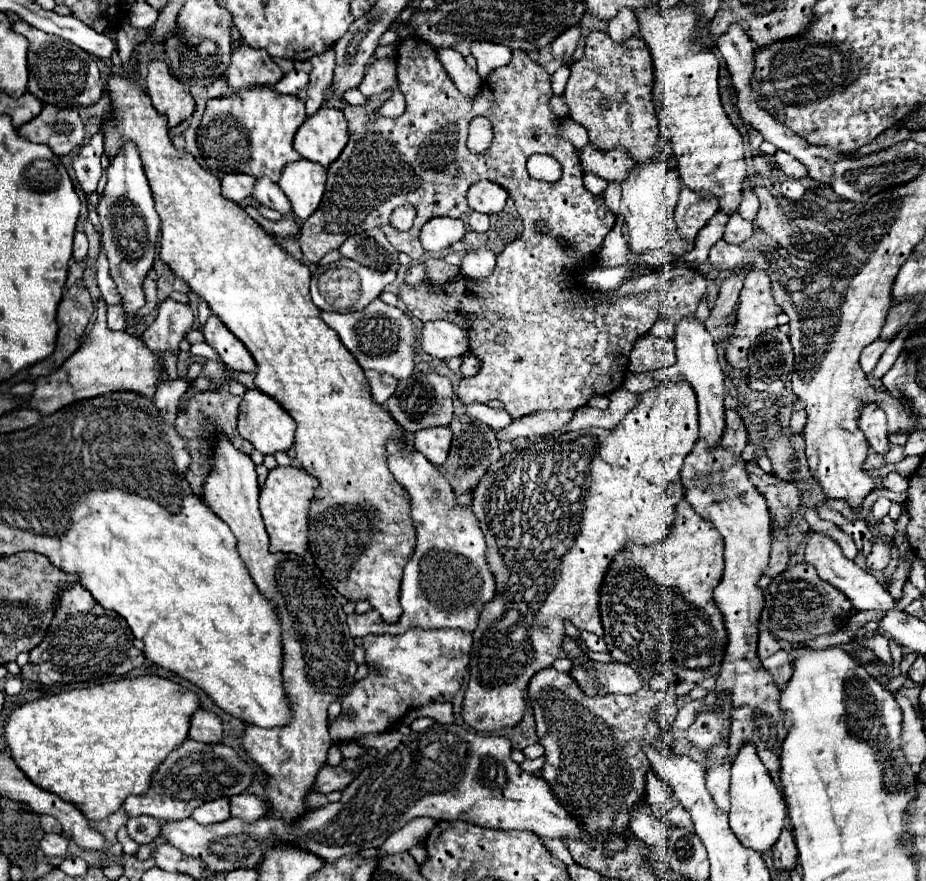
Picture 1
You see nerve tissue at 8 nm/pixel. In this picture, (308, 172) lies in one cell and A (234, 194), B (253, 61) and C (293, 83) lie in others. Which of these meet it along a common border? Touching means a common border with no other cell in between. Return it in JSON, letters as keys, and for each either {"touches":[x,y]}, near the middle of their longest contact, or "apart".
{"A":"apart","B":"apart","C":"apart"}

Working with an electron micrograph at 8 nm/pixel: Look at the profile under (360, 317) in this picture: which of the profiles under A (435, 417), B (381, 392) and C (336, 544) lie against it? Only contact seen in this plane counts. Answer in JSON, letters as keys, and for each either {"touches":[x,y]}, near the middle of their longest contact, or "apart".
{"A":{"touches":[405,378]},"B":{"touches":[382,372]},"C":{"touches":[341,341]}}

